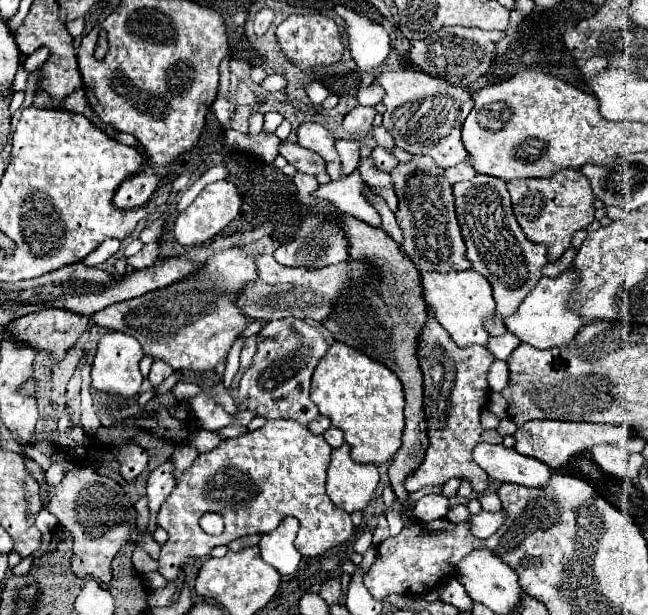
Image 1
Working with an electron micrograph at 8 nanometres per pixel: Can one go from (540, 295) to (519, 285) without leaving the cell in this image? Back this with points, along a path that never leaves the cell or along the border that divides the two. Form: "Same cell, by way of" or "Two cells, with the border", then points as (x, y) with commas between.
Two cells, with the border (503, 319), (517, 311), (519, 304), (523, 302), (525, 296), (529, 294), (532, 287), (535, 287), (539, 278), (542, 277)

